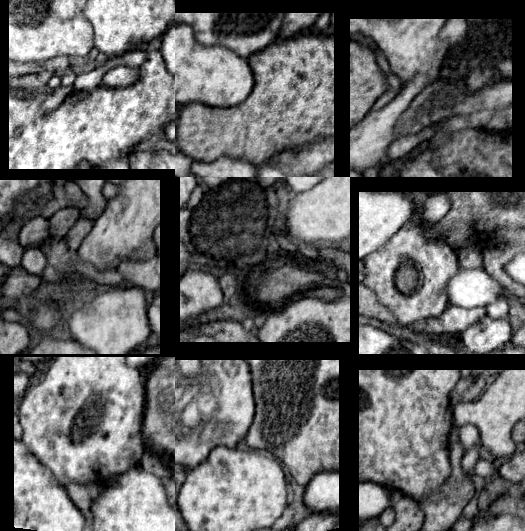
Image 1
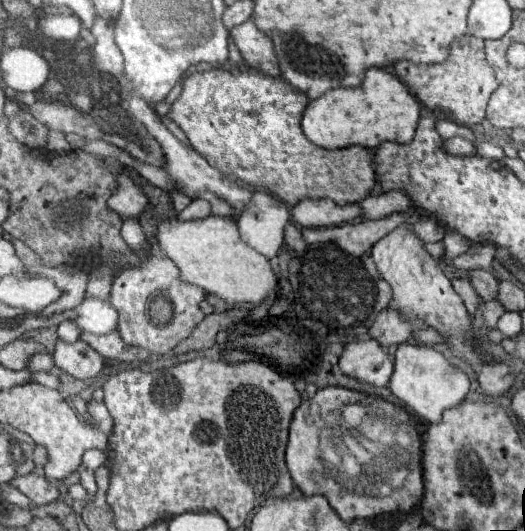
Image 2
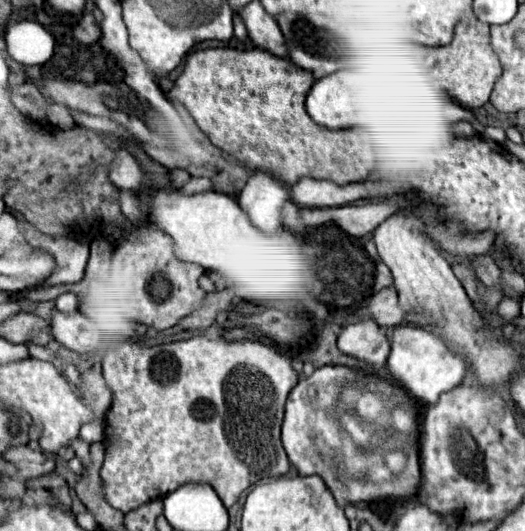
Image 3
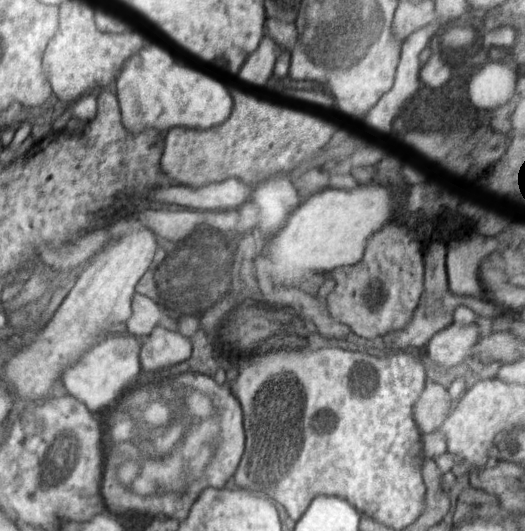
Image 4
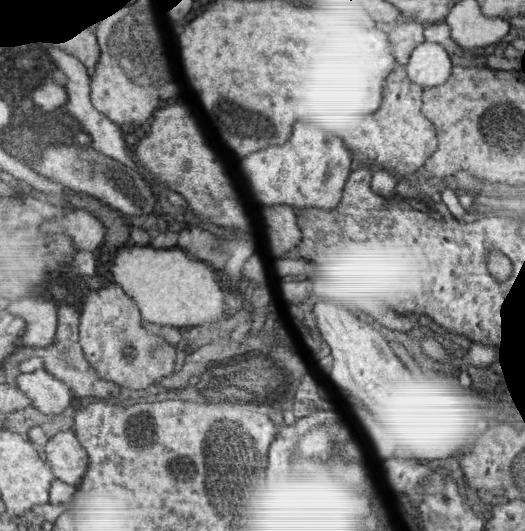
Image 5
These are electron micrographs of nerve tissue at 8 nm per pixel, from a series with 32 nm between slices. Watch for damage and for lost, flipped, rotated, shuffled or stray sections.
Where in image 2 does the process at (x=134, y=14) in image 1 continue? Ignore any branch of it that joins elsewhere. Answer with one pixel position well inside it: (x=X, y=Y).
(x=459, y=88)

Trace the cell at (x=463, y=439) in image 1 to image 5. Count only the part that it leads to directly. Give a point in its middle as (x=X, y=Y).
(x=59, y=494)

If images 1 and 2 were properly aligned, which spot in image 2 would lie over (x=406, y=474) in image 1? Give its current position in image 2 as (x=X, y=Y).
(x=151, y=503)

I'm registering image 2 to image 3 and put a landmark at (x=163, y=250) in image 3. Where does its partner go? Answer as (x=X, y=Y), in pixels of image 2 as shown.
(x=162, y=273)

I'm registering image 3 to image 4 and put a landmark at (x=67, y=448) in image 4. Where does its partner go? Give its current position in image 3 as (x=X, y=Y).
(x=457, y=440)

